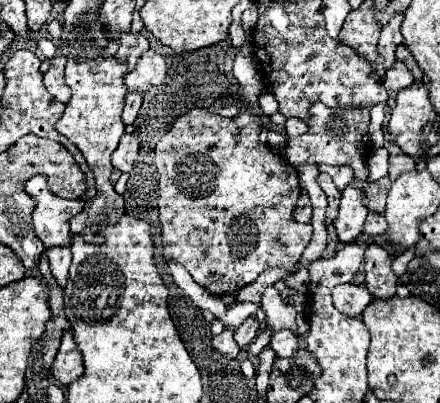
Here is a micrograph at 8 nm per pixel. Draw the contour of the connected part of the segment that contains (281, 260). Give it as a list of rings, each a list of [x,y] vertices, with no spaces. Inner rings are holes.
[[[248,106],[242,112],[238,112],[234,118],[224,118],[224,116],[212,114],[212,112],[208,112],[208,108],[192,108],[186,114],[178,116],[174,120],[174,124],[168,126],[168,132],[154,146],[154,164],[156,164],[158,174],[160,174],[158,210],[160,210],[160,224],[164,226],[164,236],[162,236],[164,260],[172,260],[172,262],[184,266],[190,272],[190,276],[194,278],[194,282],[198,282],[200,286],[204,286],[208,290],[214,290],[210,294],[216,294],[216,296],[238,292],[242,286],[254,282],[266,268],[294,268],[300,254],[304,252],[304,248],[308,246],[308,242],[312,238],[312,226],[296,222],[292,216],[296,210],[296,200],[302,192],[296,168],[284,160],[284,154],[274,154],[270,150],[270,146],[262,144],[258,140],[258,132],[260,132],[260,116]]]

